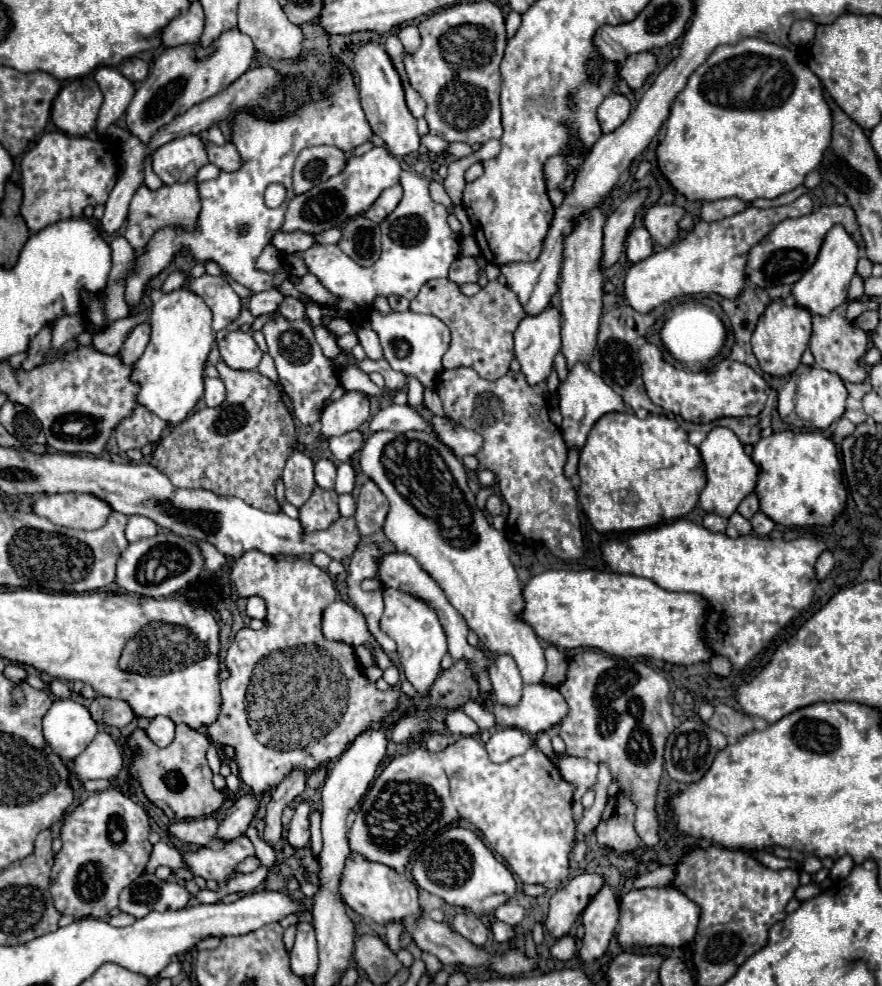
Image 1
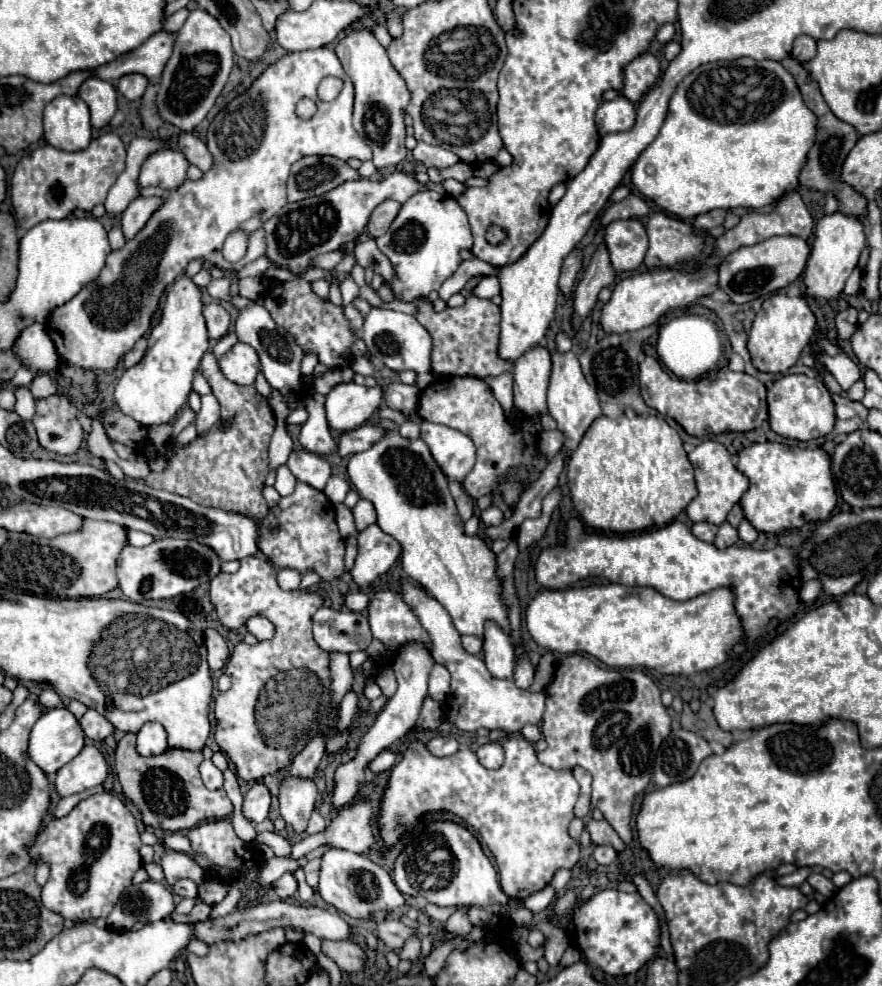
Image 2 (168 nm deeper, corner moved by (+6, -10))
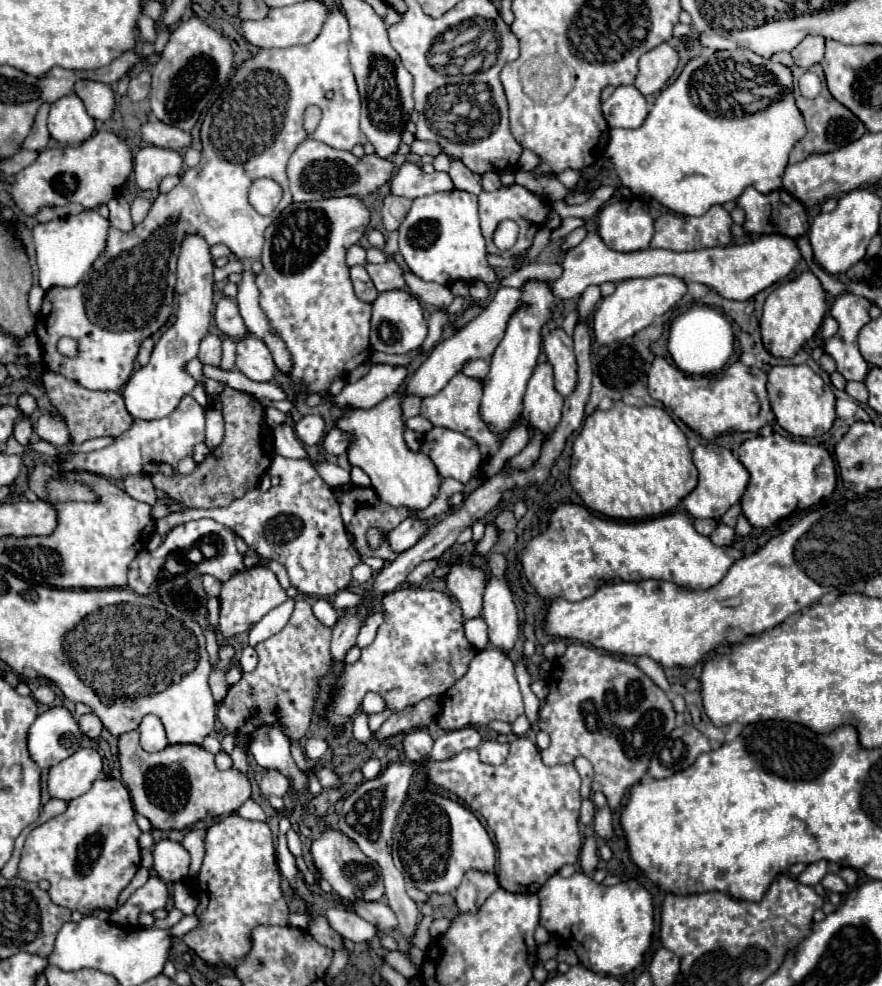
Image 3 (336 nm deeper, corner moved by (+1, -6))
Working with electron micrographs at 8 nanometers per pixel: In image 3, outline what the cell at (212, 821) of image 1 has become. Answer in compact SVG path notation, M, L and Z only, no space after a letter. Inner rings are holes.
M237 814L213 822L205 836L205 858L193 880L193 892L199 900L195 910L199 926L187 932L183 942L209 964L235 966L251 948L251 930L259 924L287 926L289 910L281 894L281 876L267 822L251 822Z

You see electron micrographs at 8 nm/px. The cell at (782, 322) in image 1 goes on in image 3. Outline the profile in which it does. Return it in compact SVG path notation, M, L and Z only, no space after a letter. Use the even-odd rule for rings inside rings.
M803 272L795 280L781 284L767 296L763 306L761 336L763 336L765 348L779 358L795 356L795 352L803 346L803 342L813 338L813 334L823 322L825 312L827 312L825 290L813 272Z

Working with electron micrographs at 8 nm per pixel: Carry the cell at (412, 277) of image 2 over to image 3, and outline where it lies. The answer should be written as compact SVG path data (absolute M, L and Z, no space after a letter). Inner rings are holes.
M451 190L415 198L399 226L399 254L411 272L425 282L449 286L455 280L483 280L487 284L497 280L495 270L487 262L485 240L479 228L477 196L471 192Z

